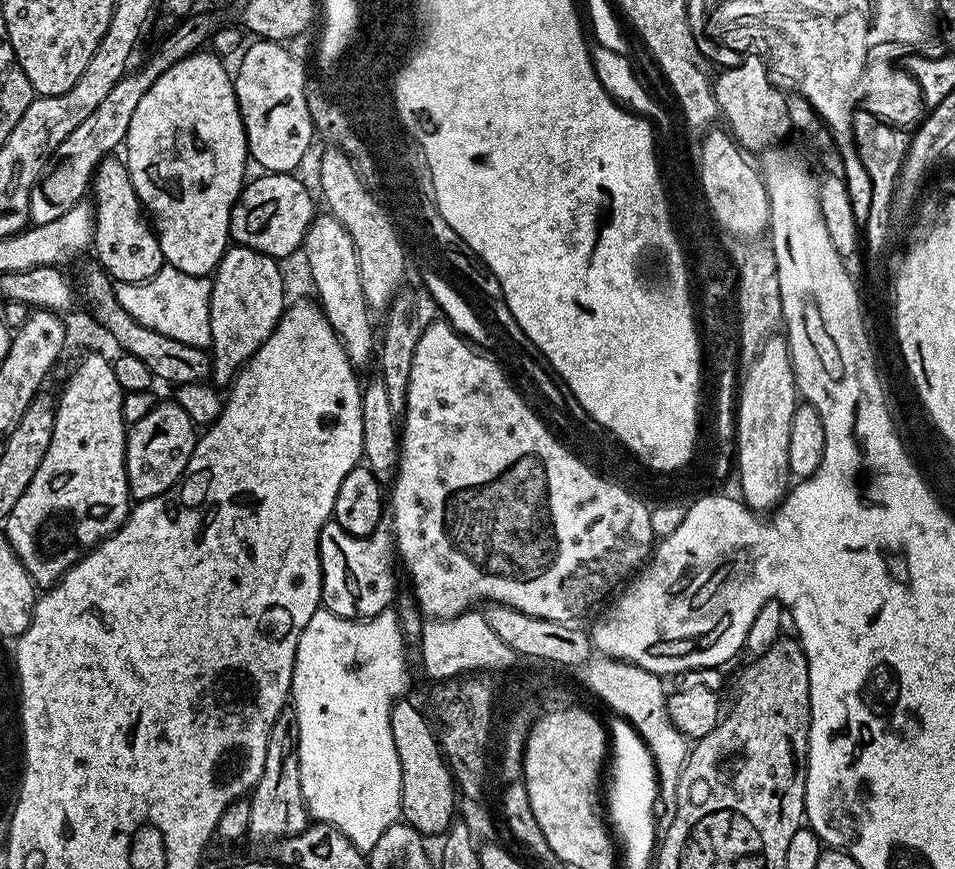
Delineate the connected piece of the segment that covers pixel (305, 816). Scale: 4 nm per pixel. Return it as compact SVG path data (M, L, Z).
M286 706L270 726L270 742L266 742L266 766L262 778L250 793L250 826L248 836L275 842L283 836L298 834L310 823L308 807L302 794L302 774L298 758L298 722L296 709Z

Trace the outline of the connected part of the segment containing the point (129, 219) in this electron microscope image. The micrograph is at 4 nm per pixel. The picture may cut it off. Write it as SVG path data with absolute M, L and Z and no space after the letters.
M115 155L104 157L100 165L97 166L96 175L93 176L90 185L90 200L94 205L96 214L94 252L96 248L96 256L100 259L98 261L99 267L106 271L113 281L132 284L146 283L152 276L158 274L160 268L166 264L166 261L160 249L156 233L146 219L144 206L134 190L134 182L130 182L128 165L123 159L116 159Z

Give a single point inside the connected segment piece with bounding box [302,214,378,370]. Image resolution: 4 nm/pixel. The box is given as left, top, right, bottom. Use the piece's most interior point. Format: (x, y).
(332, 261)

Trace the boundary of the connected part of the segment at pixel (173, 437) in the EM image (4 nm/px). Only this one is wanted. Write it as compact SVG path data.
M157 402L146 414L146 418L139 420L137 424L131 425L127 429L126 435L126 474L128 475L128 495L133 501L139 502L149 500L158 494L162 494L170 486L174 486L176 479L184 473L184 467L190 462L192 451L198 439L197 425L193 424L190 414L182 410L174 402Z

